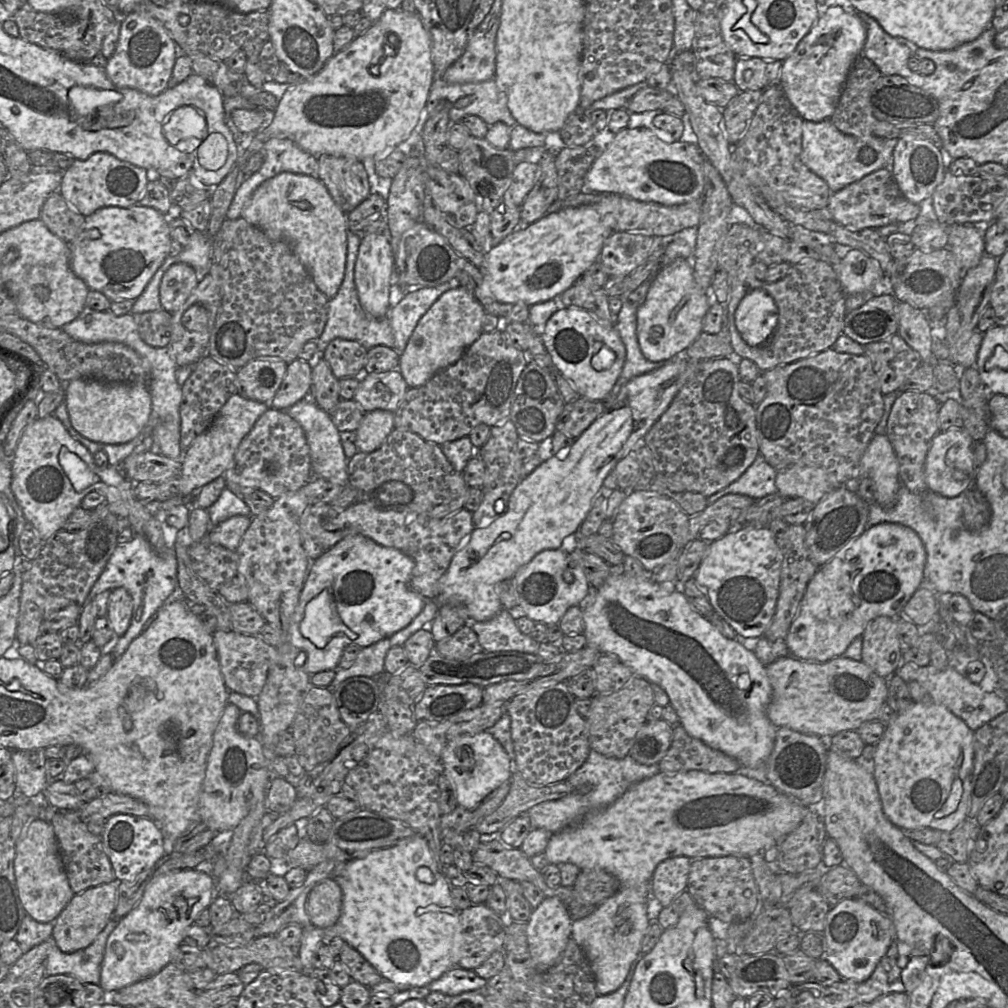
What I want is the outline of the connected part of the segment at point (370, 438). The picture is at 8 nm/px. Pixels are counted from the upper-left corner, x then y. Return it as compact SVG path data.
M374 410L364 414L356 432L356 446L359 452L377 450L394 429L394 413Z

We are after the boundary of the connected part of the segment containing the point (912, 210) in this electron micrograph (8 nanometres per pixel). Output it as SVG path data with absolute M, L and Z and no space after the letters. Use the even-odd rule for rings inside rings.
M886 167L832 193L825 212L835 223L849 230L862 230L893 223L910 225L921 215L921 206L904 197L890 168Z

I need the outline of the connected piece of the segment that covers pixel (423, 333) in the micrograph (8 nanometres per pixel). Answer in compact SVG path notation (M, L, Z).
M464 286L446 291L423 315L400 355L399 371L409 388L420 387L437 372L455 364L483 333L486 311Z

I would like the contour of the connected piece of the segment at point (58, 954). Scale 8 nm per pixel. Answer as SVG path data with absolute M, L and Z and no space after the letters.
M111 919L96 939L84 949L65 953L51 946L45 961L45 975L66 974L75 977L84 985L89 983L99 985L106 943L119 920Z

